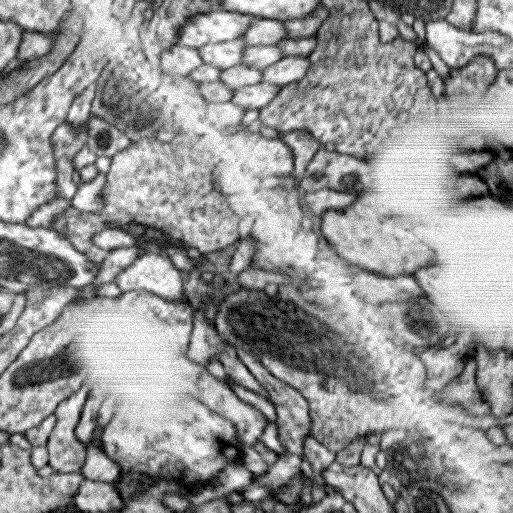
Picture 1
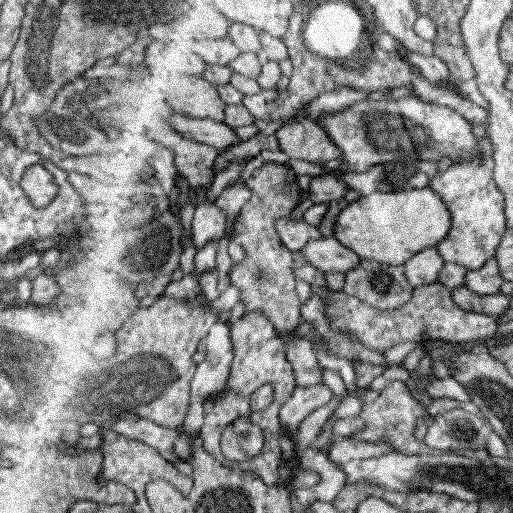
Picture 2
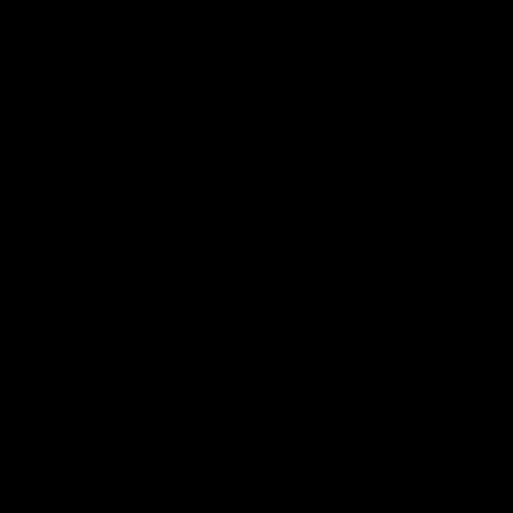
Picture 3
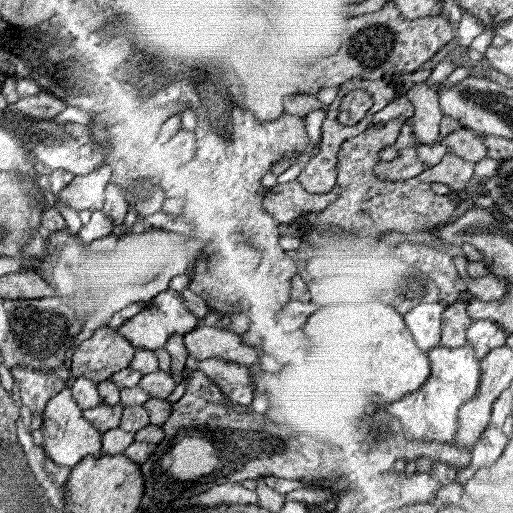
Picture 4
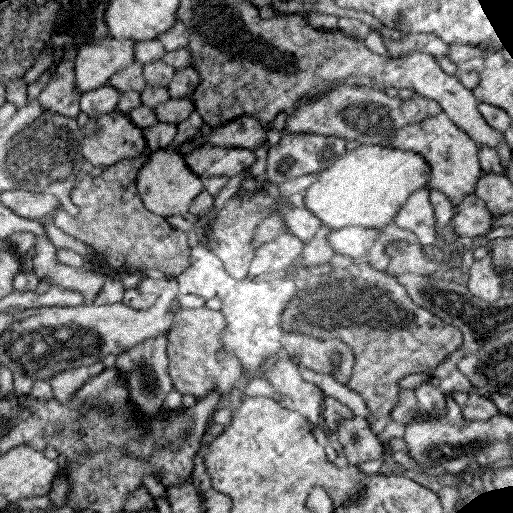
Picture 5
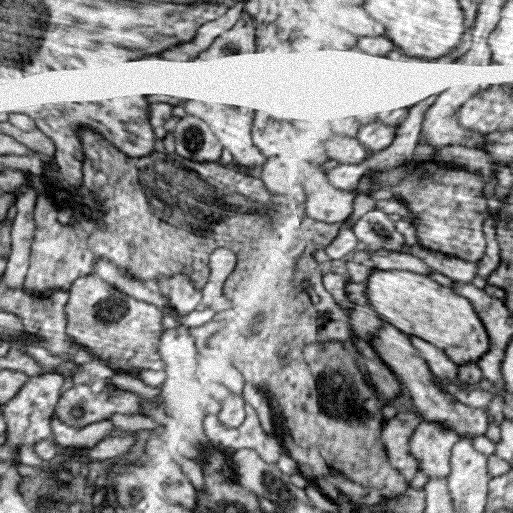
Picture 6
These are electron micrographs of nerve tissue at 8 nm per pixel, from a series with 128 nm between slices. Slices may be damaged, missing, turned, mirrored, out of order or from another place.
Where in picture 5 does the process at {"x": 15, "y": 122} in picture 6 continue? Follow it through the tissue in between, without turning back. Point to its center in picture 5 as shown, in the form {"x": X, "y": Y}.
{"x": 38, "y": 349}

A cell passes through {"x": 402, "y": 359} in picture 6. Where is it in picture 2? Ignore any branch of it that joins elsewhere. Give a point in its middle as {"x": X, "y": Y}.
{"x": 329, "y": 255}

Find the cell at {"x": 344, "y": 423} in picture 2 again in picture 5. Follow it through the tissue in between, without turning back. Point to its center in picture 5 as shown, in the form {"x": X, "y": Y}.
{"x": 479, "y": 409}

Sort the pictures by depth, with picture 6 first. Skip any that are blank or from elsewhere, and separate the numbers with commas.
6, 1, 5, 4, 2

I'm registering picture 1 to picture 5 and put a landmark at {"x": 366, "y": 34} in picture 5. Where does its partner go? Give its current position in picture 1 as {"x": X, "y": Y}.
{"x": 441, "y": 86}

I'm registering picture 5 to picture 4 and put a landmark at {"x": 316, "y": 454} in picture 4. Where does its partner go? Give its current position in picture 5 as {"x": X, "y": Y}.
{"x": 316, "y": 60}

